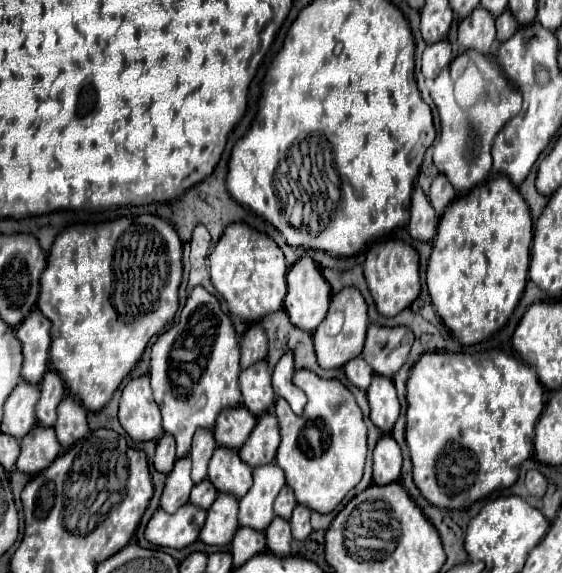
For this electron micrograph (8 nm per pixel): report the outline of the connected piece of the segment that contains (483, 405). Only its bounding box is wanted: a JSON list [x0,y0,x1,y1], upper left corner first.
[405,352,543,510]

